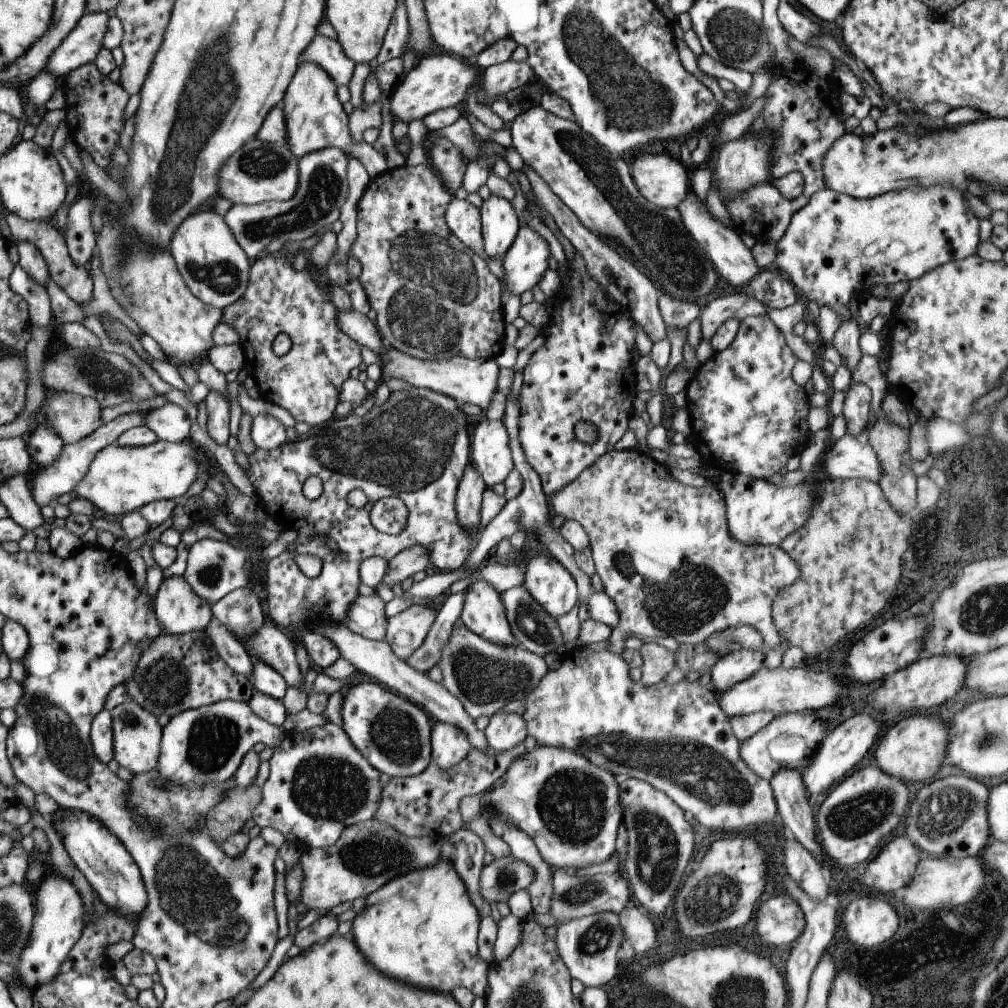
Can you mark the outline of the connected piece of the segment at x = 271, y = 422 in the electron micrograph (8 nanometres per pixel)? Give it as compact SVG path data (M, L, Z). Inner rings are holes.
M257 414L251 420L250 438L256 448L273 450L285 444L285 428L271 414Z

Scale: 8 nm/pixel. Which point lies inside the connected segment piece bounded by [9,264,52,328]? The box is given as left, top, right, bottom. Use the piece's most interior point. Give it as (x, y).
(34, 295)

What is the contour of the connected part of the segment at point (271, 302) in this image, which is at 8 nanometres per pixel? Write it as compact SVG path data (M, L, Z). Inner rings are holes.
M280 252L263 254L260 258L255 258L248 271L248 284L245 293L240 300L233 302L230 306L221 310L221 320L235 328L238 338L241 338L244 360L253 366L257 366L257 356L261 366L265 370L277 372L279 378L279 388L277 388L277 406L287 410L296 422L303 422L310 427L321 424L334 414L334 410L339 402L337 394L341 390L341 384L349 378L349 372L357 368L362 362L359 345L349 336L345 336L339 326L337 326L337 309L334 306L333 297L335 293L323 292L323 287L319 288L315 280L311 277L307 268L303 270L293 270L292 258ZM278 334L287 334L291 339L291 350L283 356L276 356L272 351L272 342Z

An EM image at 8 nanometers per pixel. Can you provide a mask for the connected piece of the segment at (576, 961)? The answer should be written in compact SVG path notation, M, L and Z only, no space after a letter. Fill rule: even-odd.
M607 911L571 919L561 924L553 937L570 978L579 980L584 987L601 987L617 974L620 963L617 950L624 939L618 914Z

